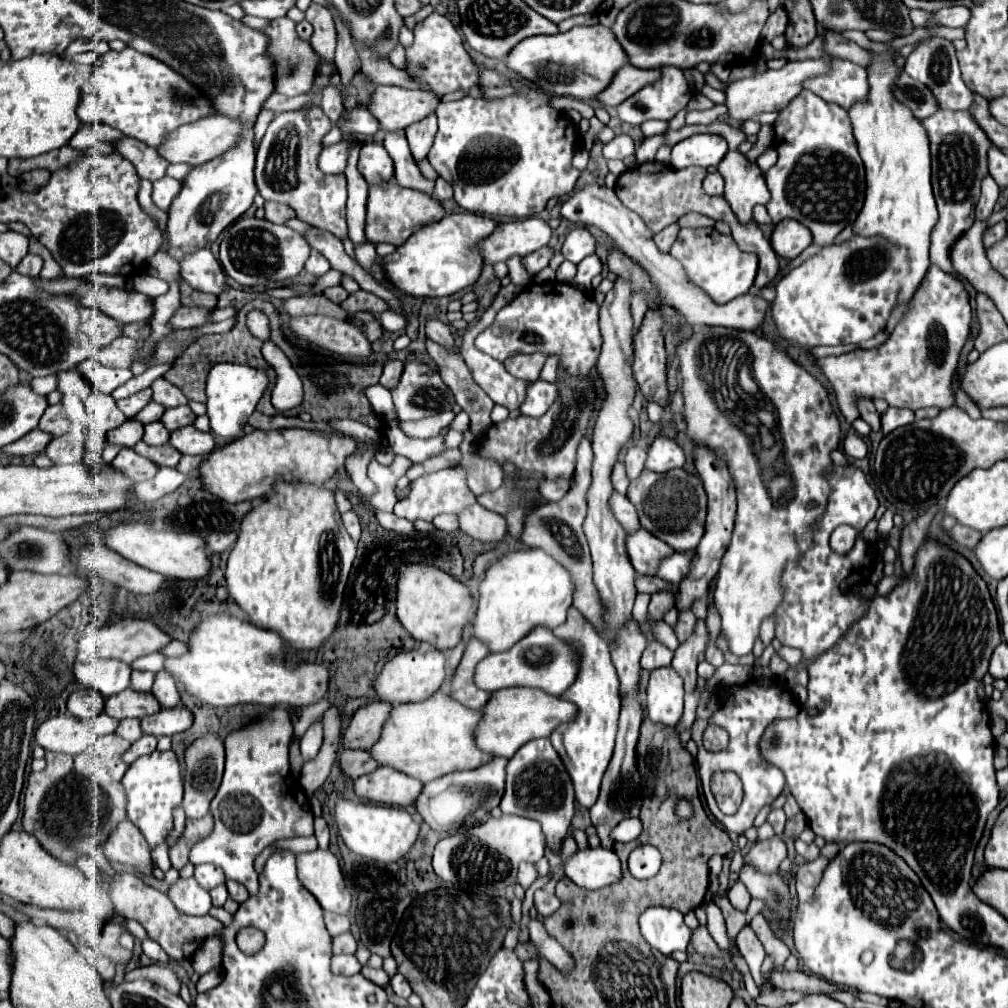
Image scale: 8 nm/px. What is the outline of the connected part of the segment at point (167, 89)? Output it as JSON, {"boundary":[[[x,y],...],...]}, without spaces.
{"boundary":[[[126,46],[122,52],[110,50],[98,58],[94,74],[80,90],[76,114],[82,122],[116,128],[122,134],[156,148],[172,128],[212,116],[214,110],[212,104],[208,104],[208,100],[184,80],[184,76],[168,68],[164,62]]]}

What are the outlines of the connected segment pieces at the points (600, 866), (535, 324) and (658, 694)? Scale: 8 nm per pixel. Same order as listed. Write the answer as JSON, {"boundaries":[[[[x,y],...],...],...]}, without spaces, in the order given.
{"boundaries":[[[[586,848],[578,850],[566,862],[566,876],[586,890],[598,890],[622,880],[622,864],[614,850]]],[[[554,280],[546,284],[530,284],[508,306],[504,306],[492,326],[476,336],[476,346],[504,362],[516,354],[542,352],[546,356],[558,356],[560,368],[572,372],[572,376],[588,376],[600,356],[602,336],[598,330],[598,304],[572,284]]],[[[672,666],[656,668],[648,682],[648,714],[654,722],[676,726],[682,716],[684,684]]]]}

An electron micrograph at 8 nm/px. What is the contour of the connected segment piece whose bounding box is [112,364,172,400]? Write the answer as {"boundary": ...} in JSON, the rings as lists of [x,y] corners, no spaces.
{"boundary":[[[156,364],[156,366],[150,366],[144,374],[130,378],[124,386],[116,388],[116,392],[112,392],[112,396],[114,396],[116,400],[120,400],[120,398],[126,398],[126,396],[142,390],[142,388],[148,388],[156,378],[164,376],[164,374],[170,370],[170,366],[172,366],[172,364]]]}

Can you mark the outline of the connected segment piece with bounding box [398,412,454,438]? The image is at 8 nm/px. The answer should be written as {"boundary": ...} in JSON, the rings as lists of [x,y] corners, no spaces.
{"boundary":[[[442,412],[424,420],[410,420],[410,422],[398,422],[398,424],[412,438],[432,438],[438,432],[442,432],[446,426],[450,426],[452,420],[454,420],[454,412]]]}

